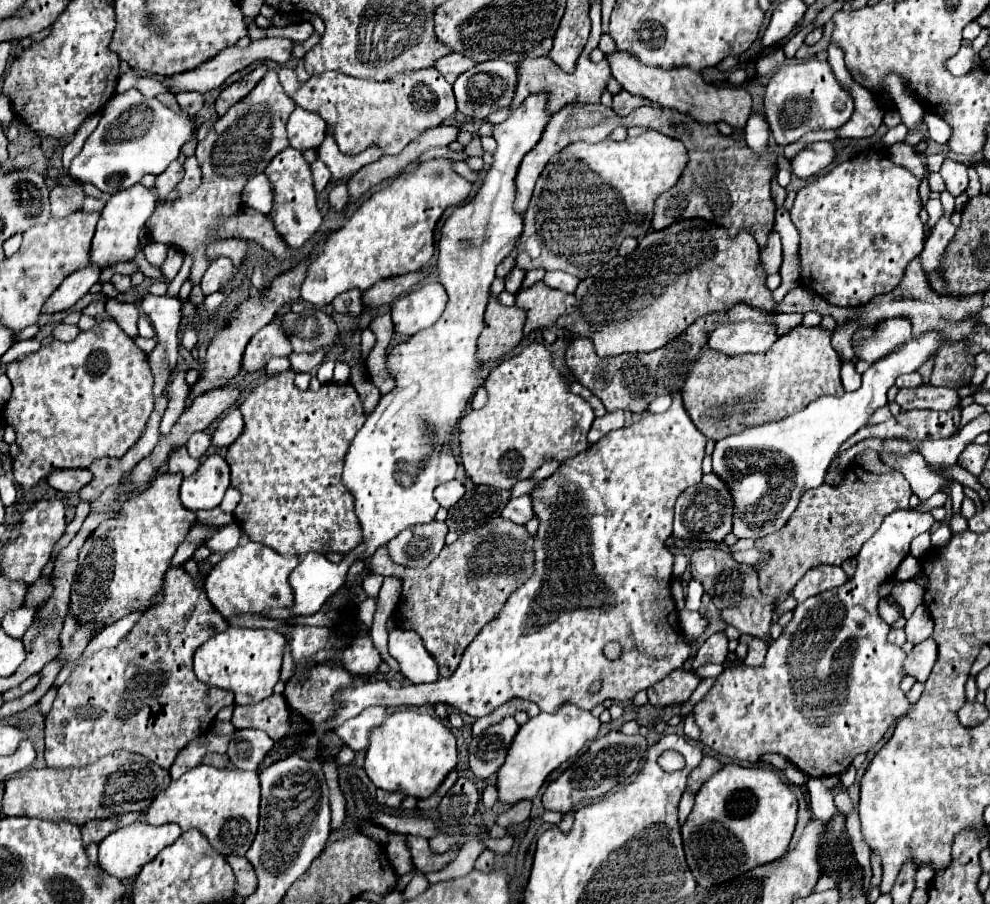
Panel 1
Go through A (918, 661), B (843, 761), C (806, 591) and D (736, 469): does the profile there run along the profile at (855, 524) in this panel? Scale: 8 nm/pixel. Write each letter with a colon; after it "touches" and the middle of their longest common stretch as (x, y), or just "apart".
A: apart
B: touches (878, 528)
C: touches (808, 570)
D: touches (791, 513)

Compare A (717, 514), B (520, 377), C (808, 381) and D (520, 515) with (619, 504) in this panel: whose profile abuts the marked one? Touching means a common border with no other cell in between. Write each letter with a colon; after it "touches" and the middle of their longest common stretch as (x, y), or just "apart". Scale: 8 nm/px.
A: touches (677, 497)
B: touches (576, 454)
C: touches (691, 418)
D: touches (531, 504)

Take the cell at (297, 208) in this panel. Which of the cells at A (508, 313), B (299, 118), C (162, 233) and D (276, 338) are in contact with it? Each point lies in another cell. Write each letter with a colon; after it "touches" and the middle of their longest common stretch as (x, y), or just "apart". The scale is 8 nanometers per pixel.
A: apart
B: touches (295, 148)
C: touches (273, 158)
D: apart

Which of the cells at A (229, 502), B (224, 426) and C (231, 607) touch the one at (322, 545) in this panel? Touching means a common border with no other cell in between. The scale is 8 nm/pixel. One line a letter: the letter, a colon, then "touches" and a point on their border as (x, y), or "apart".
A: touches (239, 494)
B: touches (242, 428)
C: touches (273, 549)

